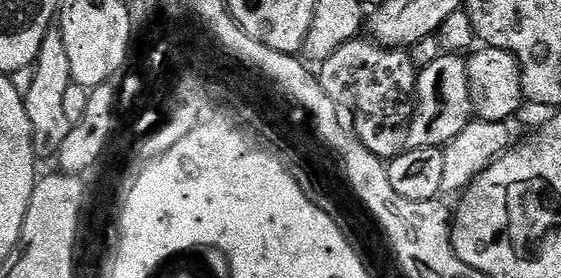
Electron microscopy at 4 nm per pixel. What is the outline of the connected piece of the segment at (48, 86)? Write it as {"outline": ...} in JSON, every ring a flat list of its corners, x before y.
{"outline":[[53,28,46,32,32,71,34,72,34,80,30,84,30,92,26,92,22,96,26,116,30,120,32,151,36,153,37,159,55,159,59,155,66,136,72,131,70,120,66,120,63,102,66,97,66,88,70,88,74,84,70,72,70,59,66,53,66,43,62,41,59,29]]}

